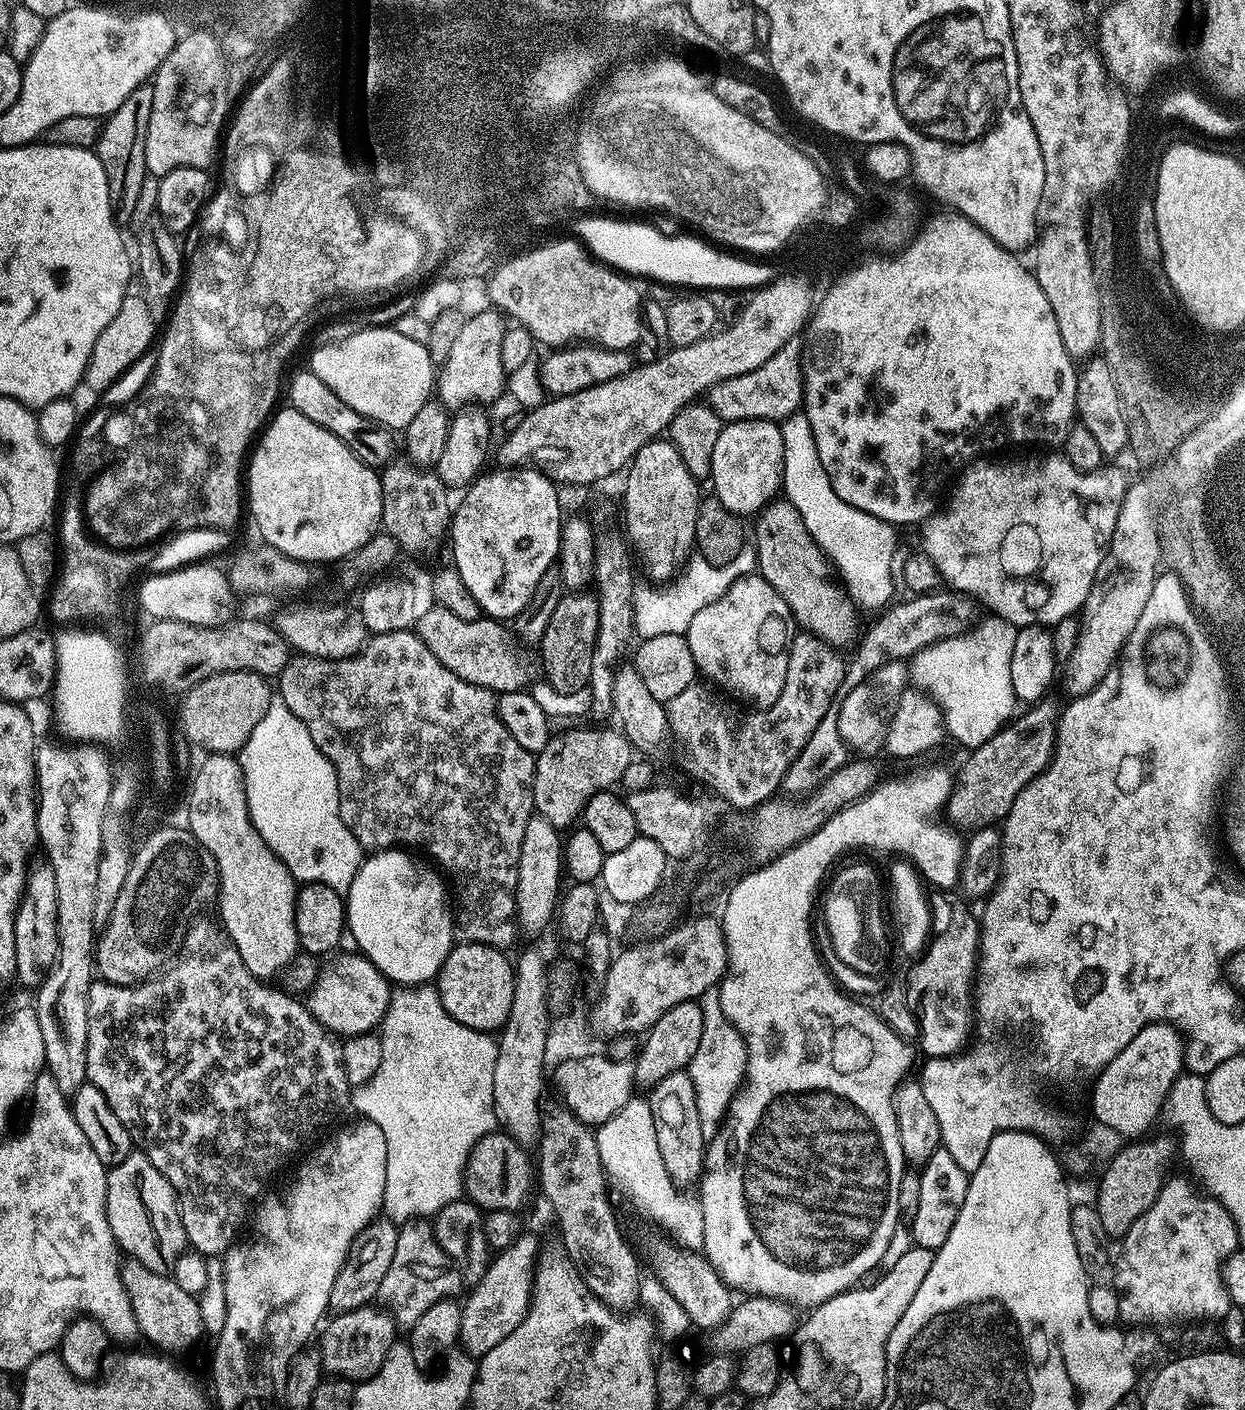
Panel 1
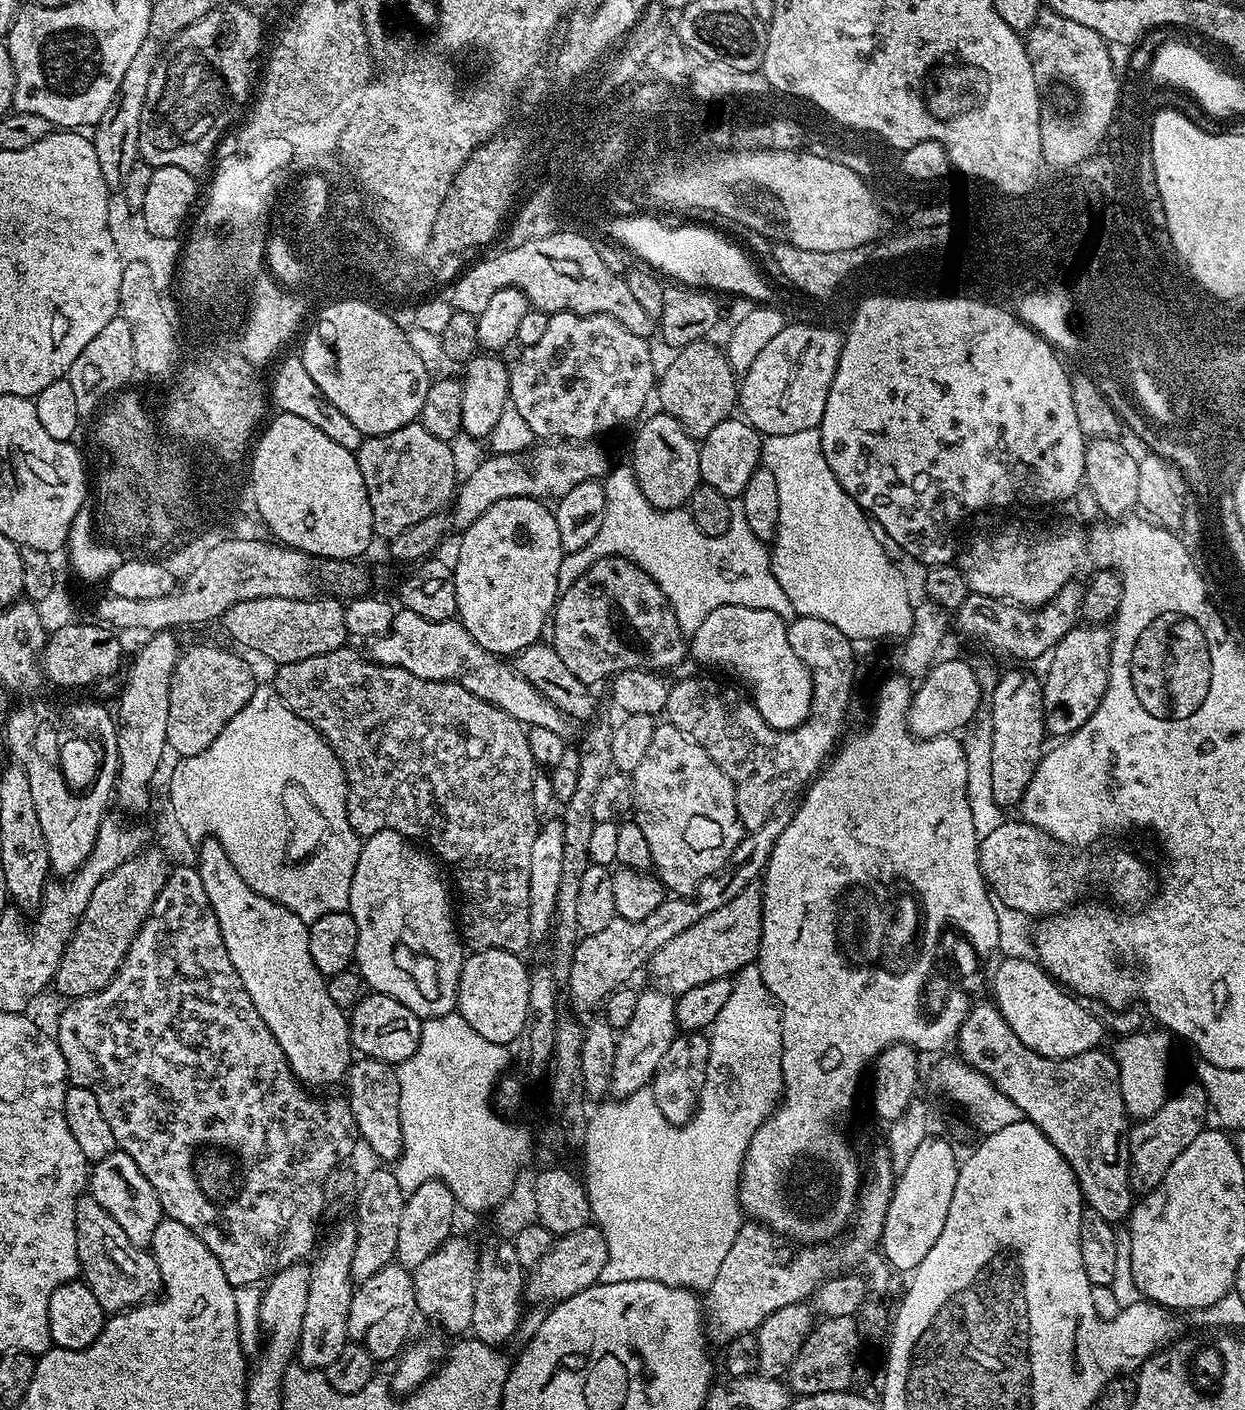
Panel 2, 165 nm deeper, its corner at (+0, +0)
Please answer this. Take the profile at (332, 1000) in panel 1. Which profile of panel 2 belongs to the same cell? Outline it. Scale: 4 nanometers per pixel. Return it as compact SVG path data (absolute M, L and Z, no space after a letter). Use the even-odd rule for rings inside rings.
M369 991L360 1001L357 1002L350 1010L348 1016L348 1029L350 1030L350 1038L352 1039L353 1049L361 1057L370 1060L381 1060L393 1066L405 1064L414 1052L418 1050L418 1042L420 1041L421 1017L414 1014L414 1010L406 1010L406 1006L402 1006L402 1002L398 1002L394 998L390 998L381 992Z

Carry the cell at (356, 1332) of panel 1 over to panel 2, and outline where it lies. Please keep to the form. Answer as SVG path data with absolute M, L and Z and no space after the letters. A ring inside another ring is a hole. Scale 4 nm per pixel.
M393 1262L378 1270L374 1278L366 1278L355 1285L350 1302L349 1341L362 1342L377 1362L395 1361L409 1343L408 1331L412 1328L412 1319L417 1316L412 1273Z

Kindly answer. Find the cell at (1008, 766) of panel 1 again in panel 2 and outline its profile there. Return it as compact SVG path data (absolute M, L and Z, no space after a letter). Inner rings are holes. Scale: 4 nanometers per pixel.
M1103 624L1075 626L1050 652L1048 673L1043 673L1044 727L1049 737L1063 738L1078 731L1100 708L1108 685L1111 631Z

